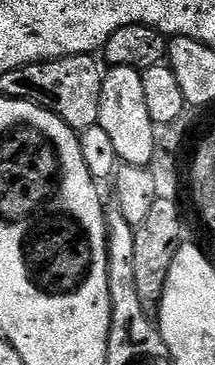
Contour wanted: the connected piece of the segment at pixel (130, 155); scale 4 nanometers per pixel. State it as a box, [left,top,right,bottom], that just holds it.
[98,66,158,168]

